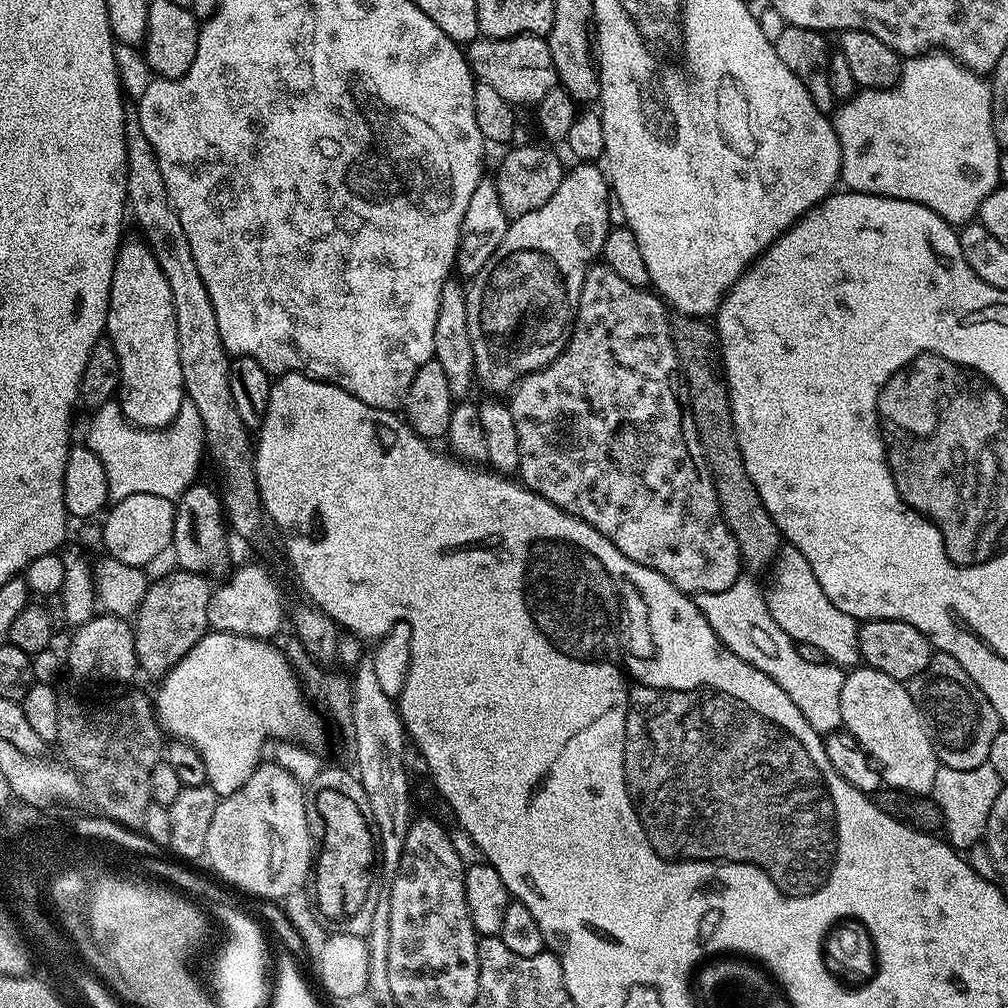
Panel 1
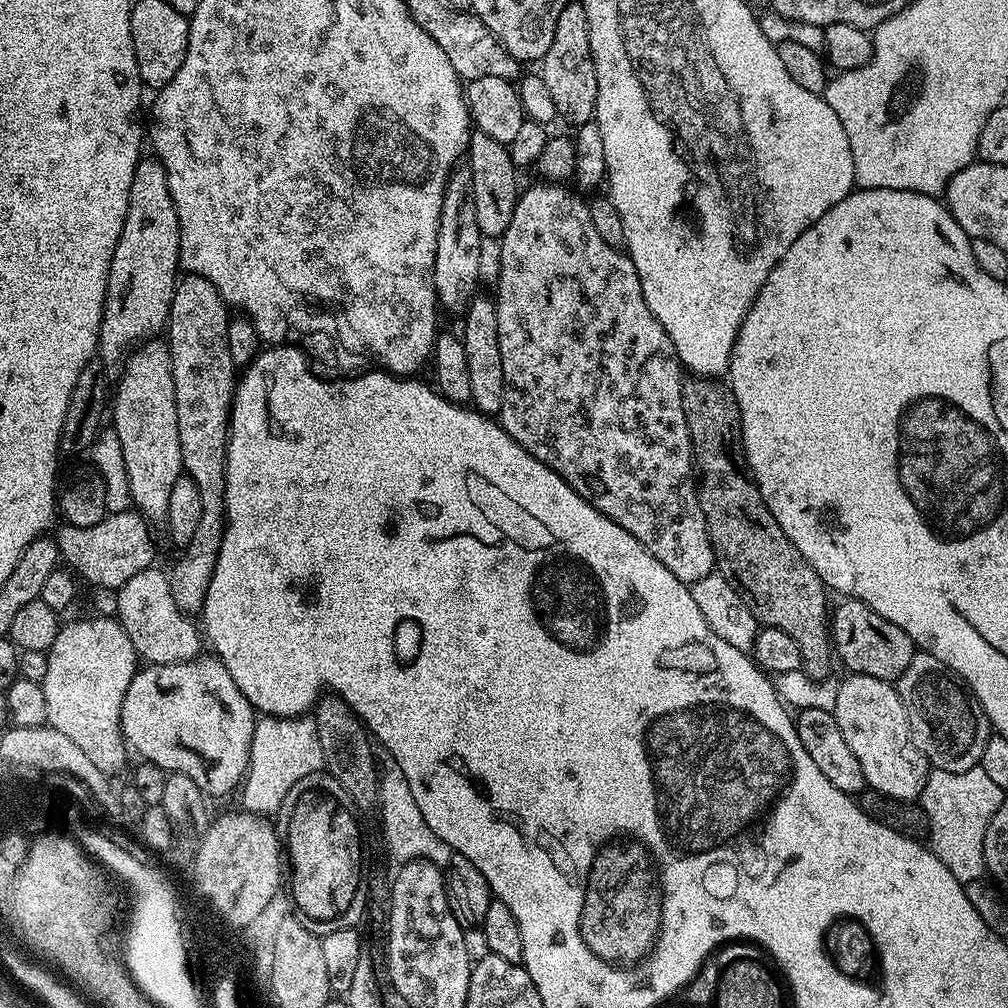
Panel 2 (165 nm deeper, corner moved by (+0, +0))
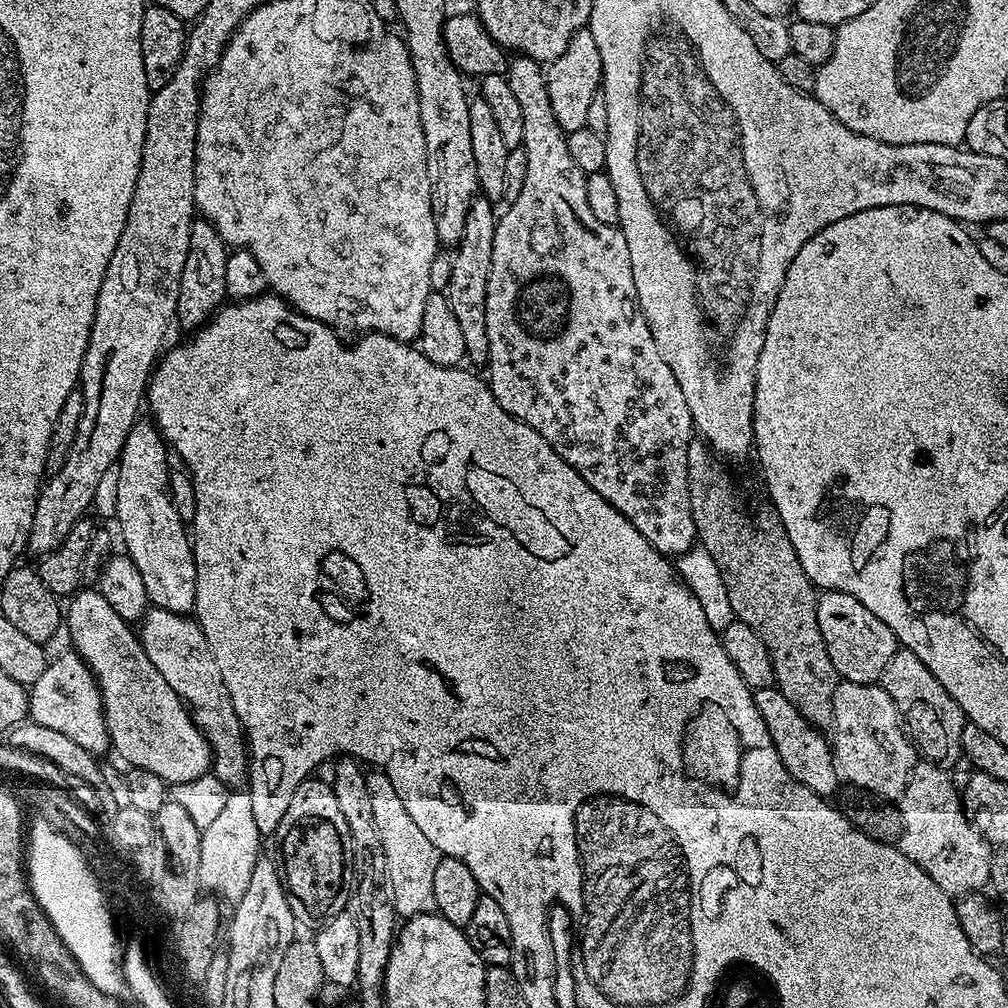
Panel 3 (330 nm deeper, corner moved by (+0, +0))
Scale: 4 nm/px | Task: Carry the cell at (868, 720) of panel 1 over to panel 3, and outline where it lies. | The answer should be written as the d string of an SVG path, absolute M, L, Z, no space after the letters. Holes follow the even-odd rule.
M837 683L832 703L831 732L832 759L836 762L836 772L844 784L865 788L889 802L904 793L918 753L910 743L894 698L890 698L888 691L880 687L879 683Z

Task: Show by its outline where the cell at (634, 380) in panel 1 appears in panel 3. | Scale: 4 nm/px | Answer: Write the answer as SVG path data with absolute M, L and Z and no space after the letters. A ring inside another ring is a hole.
M517 55L507 65L506 79L510 90L514 90L514 98L518 98L518 104L522 106L522 130L524 131L523 149L526 154L526 174L524 181L518 185L520 192L516 201L509 206L497 219L494 230L494 250L490 258L490 274L486 282L486 338L488 339L488 362L486 365L486 383L492 389L494 398L506 414L510 414L515 420L520 420L526 426L530 426L560 457L578 470L578 474L618 514L622 514L658 550L662 555L669 558L679 558L685 552L691 551L697 543L696 527L690 510L690 494L688 493L688 467L686 466L686 454L688 453L688 441L693 439L694 429L690 406L686 406L686 398L682 395L682 386L678 386L678 378L674 378L674 370L666 366L662 354L658 354L658 346L650 334L650 326L646 318L640 313L640 306L636 303L636 291L634 290L634 276L630 270L630 254L626 246L626 238L620 232L619 227L603 224L594 218L590 211L590 202L586 202L586 182L588 177L570 158L568 138L566 133L558 126L558 118L554 118L554 110L550 110L550 94L548 93L548 81L541 65L528 56Z

